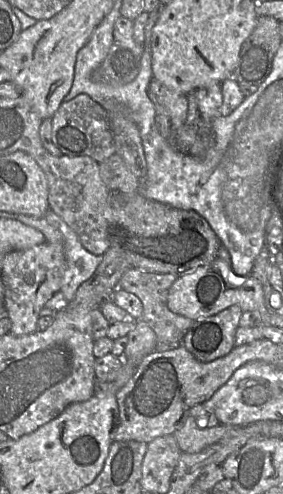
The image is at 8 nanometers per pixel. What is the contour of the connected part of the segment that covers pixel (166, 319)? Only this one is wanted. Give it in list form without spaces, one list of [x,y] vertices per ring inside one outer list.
[[[129,268],[122,275],[118,287],[136,295],[142,302],[142,320],[154,331],[158,347],[177,347],[181,345],[184,335],[193,324],[193,320],[173,313],[167,306],[167,297],[170,287],[180,275],[159,274]]]

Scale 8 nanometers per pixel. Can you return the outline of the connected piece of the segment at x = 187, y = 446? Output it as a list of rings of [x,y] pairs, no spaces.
[[[189,414],[182,427],[172,435],[176,439],[181,452],[197,453],[239,427],[242,426],[230,426],[220,423],[214,427],[199,428],[197,419]]]

